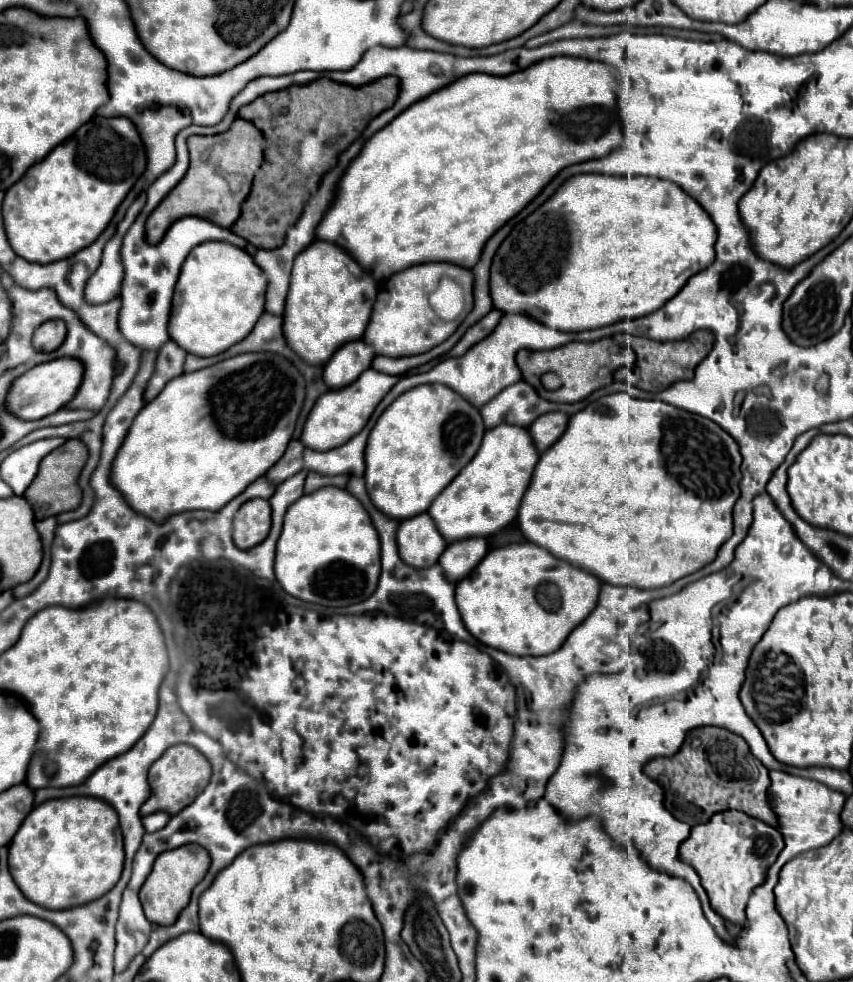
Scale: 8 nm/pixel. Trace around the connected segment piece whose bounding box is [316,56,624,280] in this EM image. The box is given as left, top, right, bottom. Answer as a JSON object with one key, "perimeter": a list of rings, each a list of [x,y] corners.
{"perimeter":[[[556,56],[546,58],[542,62],[536,62],[528,66],[526,70],[514,72],[510,76],[490,76],[490,74],[470,74],[458,82],[452,82],[448,88],[436,90],[430,94],[430,98],[422,98],[422,102],[414,102],[408,110],[404,110],[390,126],[382,128],[378,134],[374,134],[362,148],[360,156],[354,158],[346,174],[342,176],[342,186],[338,186],[338,194],[330,206],[330,210],[324,214],[316,238],[334,242],[342,246],[360,266],[370,270],[376,280],[386,280],[398,270],[404,270],[414,264],[422,262],[458,262],[458,266],[474,266],[480,260],[480,254],[488,242],[488,238],[502,228],[510,218],[520,214],[540,192],[548,182],[566,166],[580,164],[584,160],[594,160],[608,156],[624,138],[624,118],[618,108],[618,80],[616,70],[608,64],[596,62],[596,60],[584,60],[574,56]]]}

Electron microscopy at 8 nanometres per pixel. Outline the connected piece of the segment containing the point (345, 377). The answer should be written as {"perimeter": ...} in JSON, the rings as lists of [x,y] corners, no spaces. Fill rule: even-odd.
{"perimeter":[[[364,340],[346,342],[342,348],[338,348],[334,352],[330,362],[326,362],[326,366],[324,366],[324,382],[332,390],[348,386],[364,370],[368,370],[372,366],[374,356],[376,356],[376,352],[368,342],[364,342]]]}

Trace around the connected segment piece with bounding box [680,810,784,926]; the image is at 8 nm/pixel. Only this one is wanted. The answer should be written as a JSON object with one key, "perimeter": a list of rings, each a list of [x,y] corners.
{"perimeter":[[[726,810],[714,814],[706,824],[692,828],[690,836],[680,846],[680,858],[698,870],[714,910],[718,910],[724,920],[742,926],[746,922],[750,892],[766,880],[766,870],[774,864],[782,848],[782,834],[774,826],[752,818],[742,810]]]}

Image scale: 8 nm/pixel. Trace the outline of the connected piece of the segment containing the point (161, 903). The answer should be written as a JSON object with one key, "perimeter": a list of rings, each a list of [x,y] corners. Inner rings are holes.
{"perimeter":[[[184,844],[180,848],[162,852],[156,858],[150,876],[146,878],[146,882],[140,888],[140,902],[144,906],[146,918],[154,924],[160,924],[160,926],[174,924],[178,914],[186,908],[186,904],[190,900],[192,888],[208,872],[208,866],[210,866],[210,856],[208,856],[206,848],[202,848],[200,844]]]}

